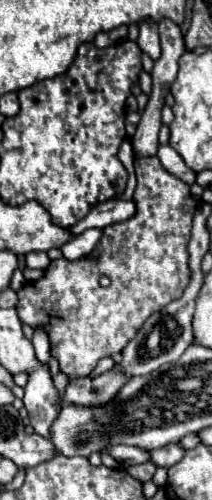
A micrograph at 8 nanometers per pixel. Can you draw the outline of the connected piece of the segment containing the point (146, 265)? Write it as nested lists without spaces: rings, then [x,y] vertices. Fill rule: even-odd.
[[[134,155],[134,169],[138,181],[132,195],[136,213],[122,223],[104,227],[100,241],[88,257],[76,261],[56,259],[40,279],[28,281],[18,291],[16,313],[20,321],[48,333],[52,355],[68,379],[86,377],[102,357],[120,353],[132,339],[132,333],[152,313],[182,297],[190,283],[186,249],[194,217],[186,209],[190,187],[172,177],[156,155]],[[102,275],[110,277],[110,287],[100,287]]]

